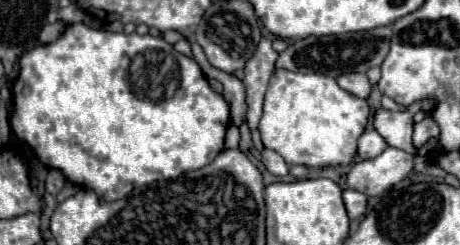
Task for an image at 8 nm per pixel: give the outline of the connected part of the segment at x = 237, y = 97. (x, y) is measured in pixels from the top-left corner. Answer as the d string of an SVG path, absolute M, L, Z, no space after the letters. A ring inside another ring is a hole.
M193 42L191 48L193 48L193 58L199 62L199 66L205 72L205 76L207 78L215 78L215 80L219 80L223 84L223 96L225 96L225 100L231 106L231 122L235 126L241 126L243 120L245 120L245 110L247 110L247 106L245 106L245 88L243 88L241 80L235 78L235 76L231 76L231 74L227 74L227 72L221 72L217 68L213 68L207 62L205 52L201 50L199 44Z

